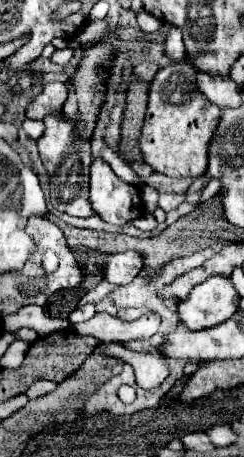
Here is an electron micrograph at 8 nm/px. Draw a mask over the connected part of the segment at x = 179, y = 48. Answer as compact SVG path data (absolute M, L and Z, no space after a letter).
M169 26L167 38L165 38L165 52L167 56L171 56L173 60L185 60L185 46L181 40L181 30L175 26Z

